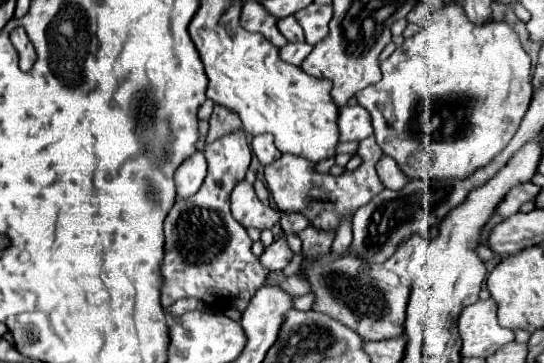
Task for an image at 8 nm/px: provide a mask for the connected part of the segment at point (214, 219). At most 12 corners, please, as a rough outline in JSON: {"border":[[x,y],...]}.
{"border":[[208,143],[200,191],[164,219],[160,303],[244,311],[268,269],[230,213],[250,149]]}

